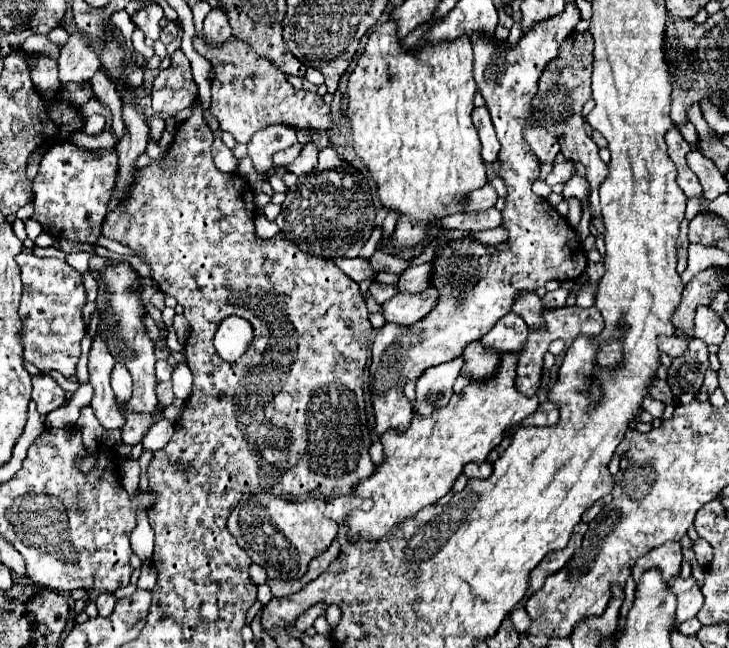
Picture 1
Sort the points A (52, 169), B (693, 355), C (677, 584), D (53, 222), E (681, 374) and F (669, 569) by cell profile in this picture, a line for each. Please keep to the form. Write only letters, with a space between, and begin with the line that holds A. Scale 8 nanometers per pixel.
A D
B E
C
F

